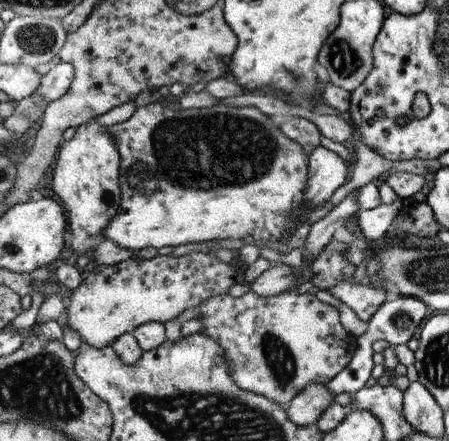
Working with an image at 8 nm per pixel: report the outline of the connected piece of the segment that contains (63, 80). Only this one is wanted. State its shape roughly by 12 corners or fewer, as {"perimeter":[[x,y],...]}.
{"perimeter":[[56,61],[34,94],[50,103],[67,94],[72,66]]}

